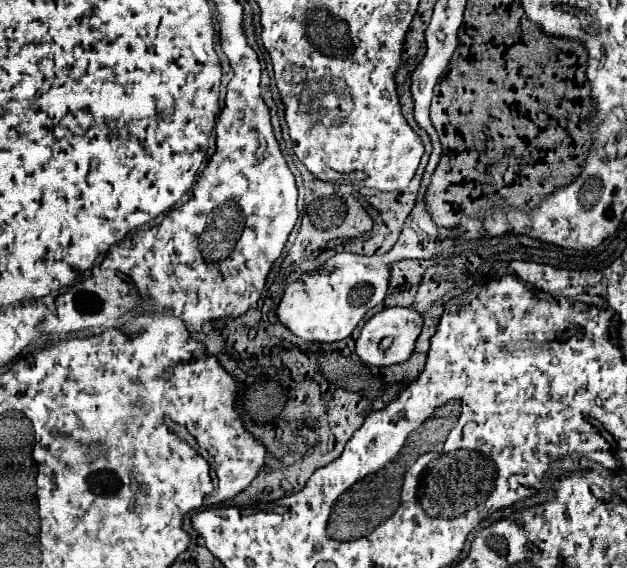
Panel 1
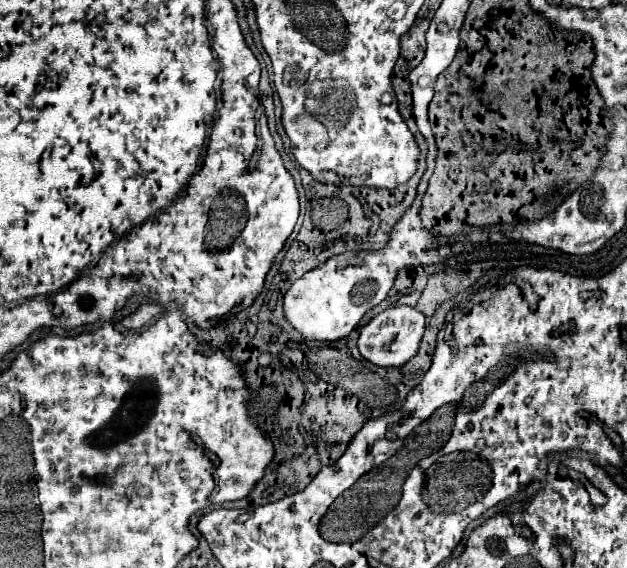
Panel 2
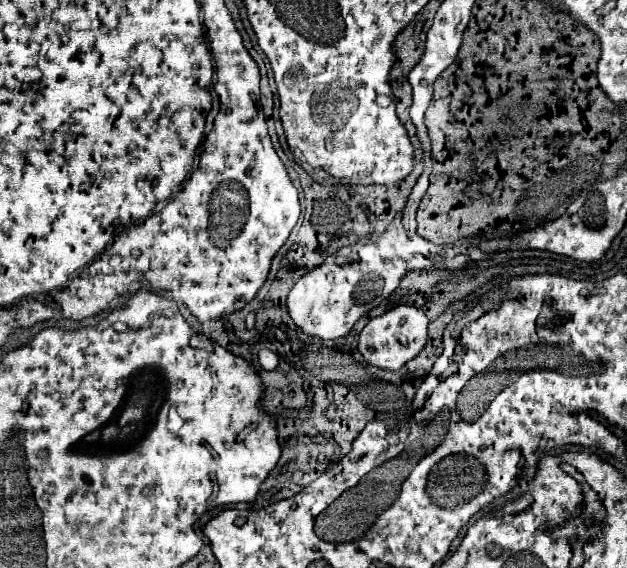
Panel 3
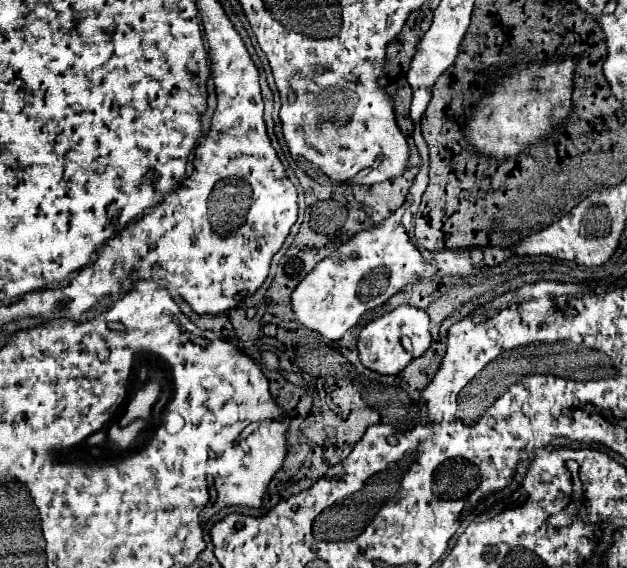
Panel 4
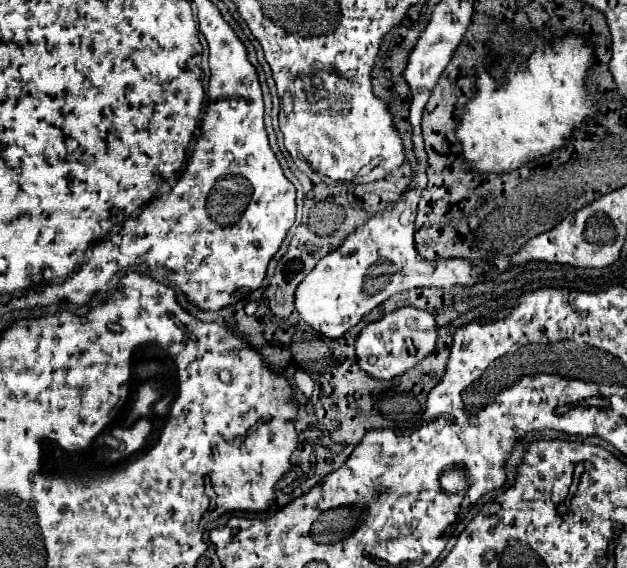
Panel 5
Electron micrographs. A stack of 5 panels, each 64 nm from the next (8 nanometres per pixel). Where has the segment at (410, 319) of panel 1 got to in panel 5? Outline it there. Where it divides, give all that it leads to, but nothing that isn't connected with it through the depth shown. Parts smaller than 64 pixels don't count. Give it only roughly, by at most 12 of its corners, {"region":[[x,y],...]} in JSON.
{"region":[[402,306],[362,328],[356,360],[392,380],[434,352],[430,312]]}

